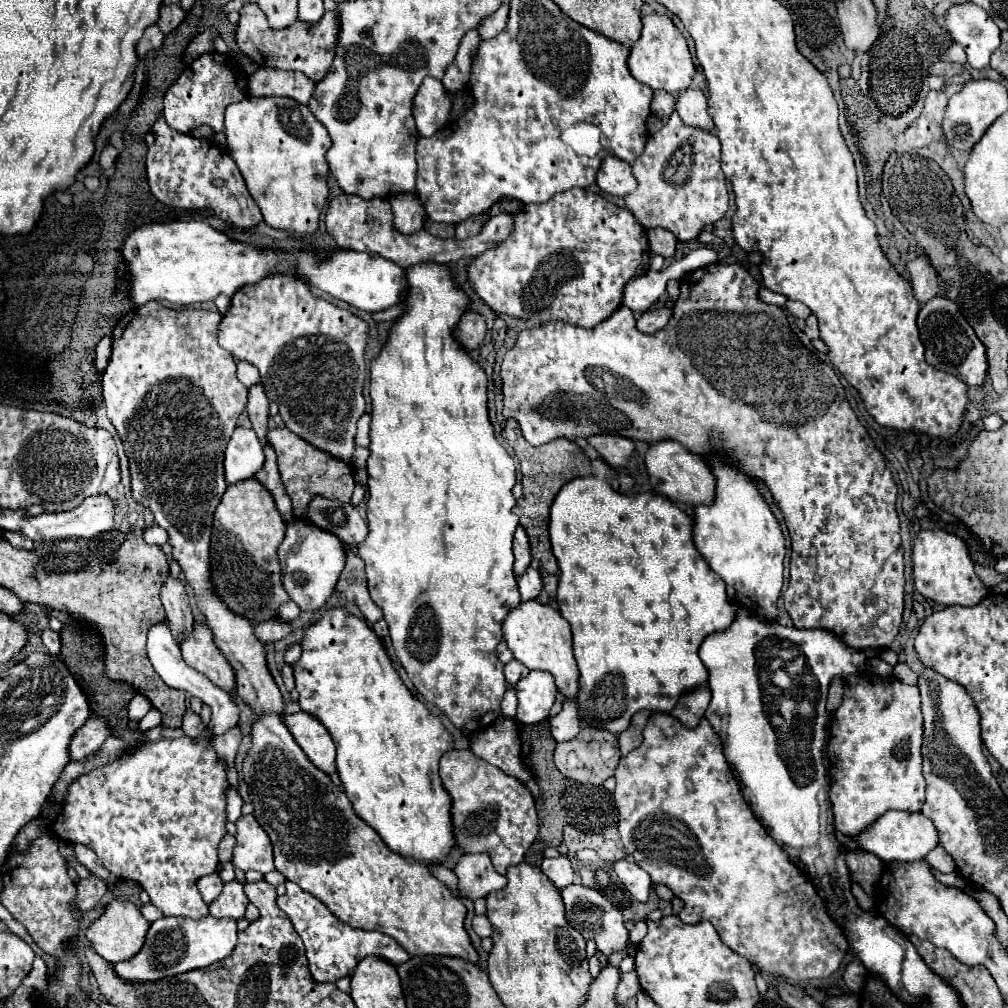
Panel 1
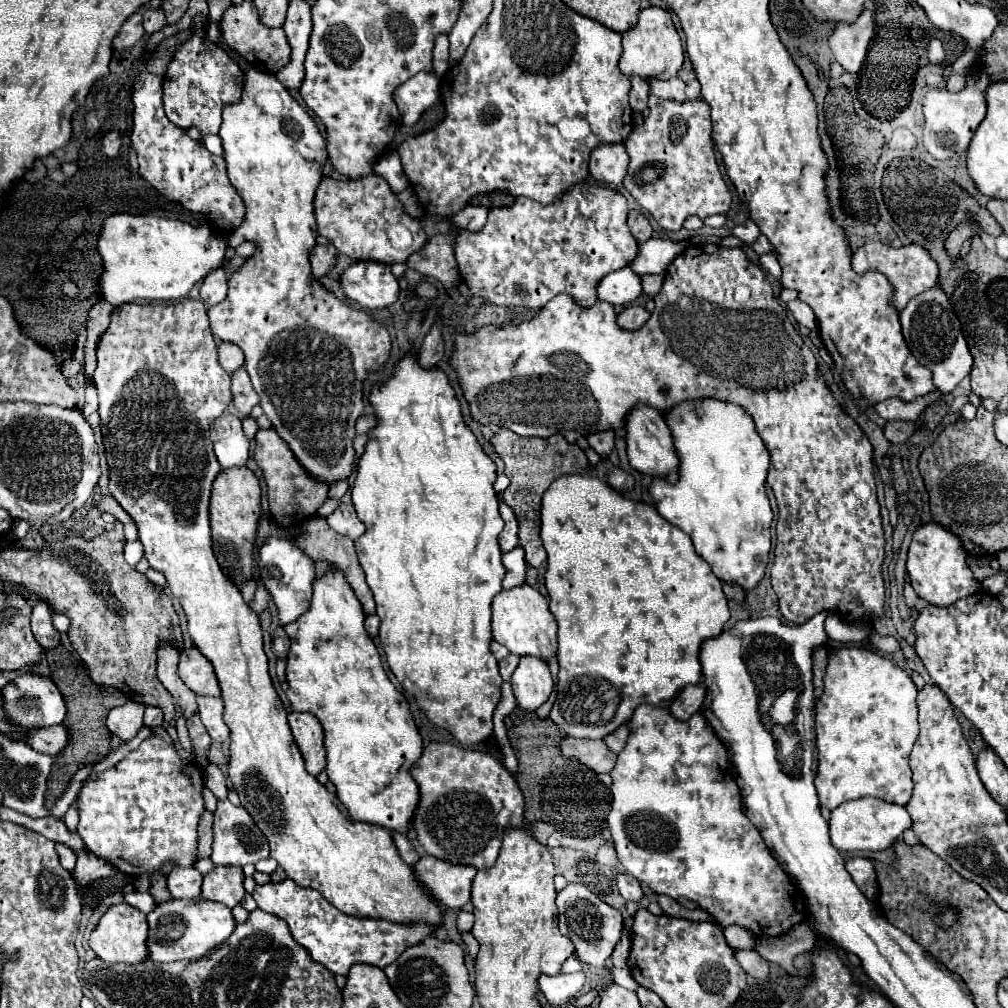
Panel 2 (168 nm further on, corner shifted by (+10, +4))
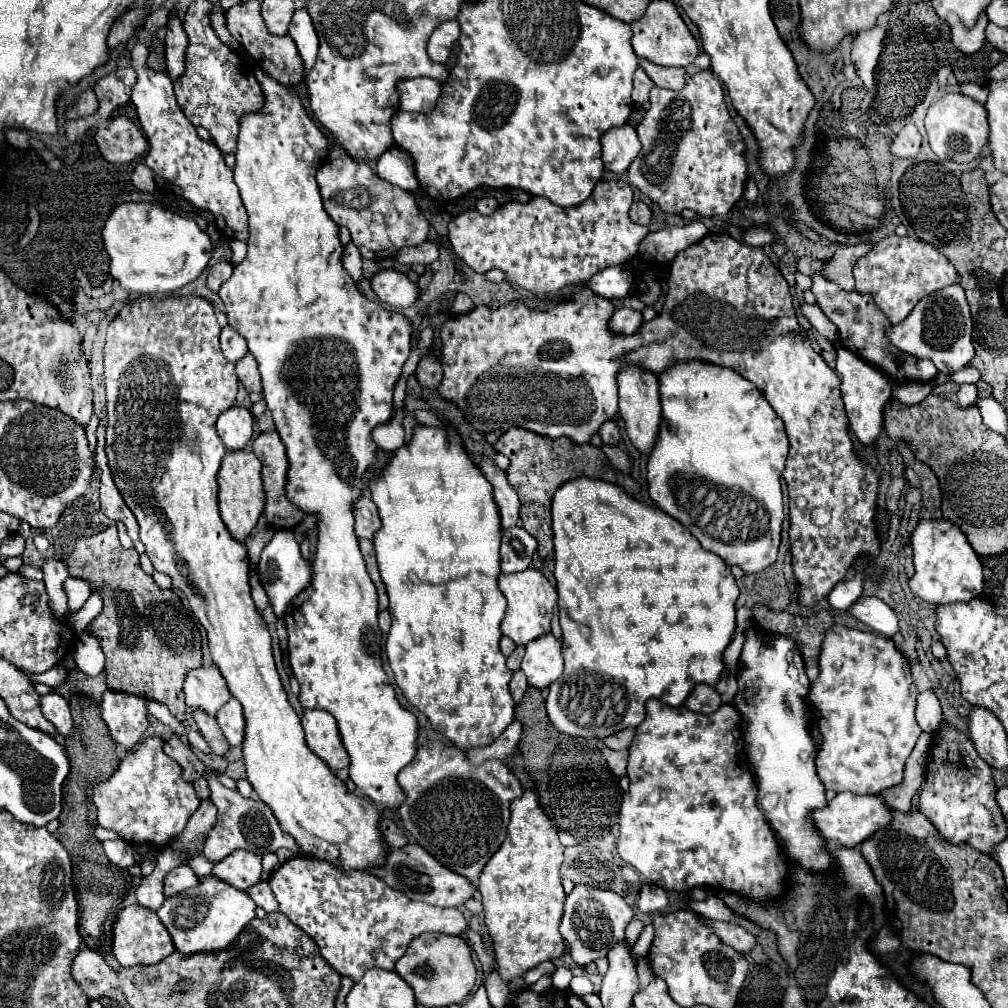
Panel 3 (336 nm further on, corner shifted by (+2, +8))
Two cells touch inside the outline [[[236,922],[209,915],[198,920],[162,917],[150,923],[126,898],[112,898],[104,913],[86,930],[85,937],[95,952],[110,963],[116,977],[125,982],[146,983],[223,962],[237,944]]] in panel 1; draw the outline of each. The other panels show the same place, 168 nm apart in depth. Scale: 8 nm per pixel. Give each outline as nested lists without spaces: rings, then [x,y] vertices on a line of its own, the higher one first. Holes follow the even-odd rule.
[[[112,898],[104,907],[104,913],[92,922],[86,930],[85,937],[91,947],[104,958],[110,965],[124,960],[132,959],[132,956],[144,945],[144,940],[151,923],[142,916],[137,906],[126,898]]]
[[[204,916],[198,920],[162,917],[151,922],[144,945],[132,959],[112,964],[113,973],[125,982],[156,982],[183,972],[203,969],[223,962],[237,944],[236,920]]]

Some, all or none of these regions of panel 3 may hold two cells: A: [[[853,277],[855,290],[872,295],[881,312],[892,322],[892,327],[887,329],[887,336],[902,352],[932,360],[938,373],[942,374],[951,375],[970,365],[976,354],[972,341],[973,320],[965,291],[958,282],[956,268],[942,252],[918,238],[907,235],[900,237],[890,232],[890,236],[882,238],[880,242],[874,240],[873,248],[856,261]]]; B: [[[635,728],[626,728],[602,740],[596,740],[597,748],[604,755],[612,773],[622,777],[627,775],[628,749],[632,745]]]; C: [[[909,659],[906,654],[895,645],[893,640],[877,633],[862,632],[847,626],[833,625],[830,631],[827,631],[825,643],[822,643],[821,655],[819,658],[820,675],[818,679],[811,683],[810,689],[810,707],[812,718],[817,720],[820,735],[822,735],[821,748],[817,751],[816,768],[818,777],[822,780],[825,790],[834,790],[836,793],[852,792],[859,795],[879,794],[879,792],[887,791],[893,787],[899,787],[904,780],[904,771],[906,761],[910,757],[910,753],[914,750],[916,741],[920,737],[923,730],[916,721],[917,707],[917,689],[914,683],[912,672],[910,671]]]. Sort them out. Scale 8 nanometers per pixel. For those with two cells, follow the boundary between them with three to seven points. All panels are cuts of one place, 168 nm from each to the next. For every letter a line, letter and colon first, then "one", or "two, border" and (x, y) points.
A: two, border (957, 282), (927, 293), (899, 322), (892, 325)
B: two, border (602, 740), (612, 749), (627, 749)
C: one

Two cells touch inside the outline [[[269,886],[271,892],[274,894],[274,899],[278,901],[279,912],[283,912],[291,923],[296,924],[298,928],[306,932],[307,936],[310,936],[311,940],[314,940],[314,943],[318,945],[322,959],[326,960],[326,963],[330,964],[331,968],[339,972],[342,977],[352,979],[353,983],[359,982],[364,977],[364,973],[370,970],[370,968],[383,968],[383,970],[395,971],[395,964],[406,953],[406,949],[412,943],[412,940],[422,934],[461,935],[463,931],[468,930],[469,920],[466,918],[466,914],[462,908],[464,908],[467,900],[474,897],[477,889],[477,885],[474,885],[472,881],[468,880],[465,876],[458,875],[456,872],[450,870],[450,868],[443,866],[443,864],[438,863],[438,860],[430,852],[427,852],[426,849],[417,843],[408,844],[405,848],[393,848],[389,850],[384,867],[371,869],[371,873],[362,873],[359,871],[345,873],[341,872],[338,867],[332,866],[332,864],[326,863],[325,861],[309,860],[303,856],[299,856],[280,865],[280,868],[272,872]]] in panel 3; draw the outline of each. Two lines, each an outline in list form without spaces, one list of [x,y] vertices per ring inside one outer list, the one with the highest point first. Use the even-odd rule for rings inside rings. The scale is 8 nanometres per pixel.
[[[417,843],[389,850],[384,867],[371,869],[371,873],[390,885],[393,890],[406,894],[410,900],[440,908],[464,908],[465,902],[474,897],[477,889],[477,885],[472,881],[438,863],[430,852]]]
[[[299,856],[280,865],[271,873],[269,886],[278,901],[279,912],[283,912],[291,923],[306,932],[318,945],[322,959],[330,964],[342,977],[359,982],[370,968],[395,971],[395,964],[402,958],[414,938],[425,933],[461,935],[469,928],[469,920],[462,908],[440,908],[410,900],[403,892],[393,890],[390,885],[372,873],[341,872],[338,867],[318,860]]]

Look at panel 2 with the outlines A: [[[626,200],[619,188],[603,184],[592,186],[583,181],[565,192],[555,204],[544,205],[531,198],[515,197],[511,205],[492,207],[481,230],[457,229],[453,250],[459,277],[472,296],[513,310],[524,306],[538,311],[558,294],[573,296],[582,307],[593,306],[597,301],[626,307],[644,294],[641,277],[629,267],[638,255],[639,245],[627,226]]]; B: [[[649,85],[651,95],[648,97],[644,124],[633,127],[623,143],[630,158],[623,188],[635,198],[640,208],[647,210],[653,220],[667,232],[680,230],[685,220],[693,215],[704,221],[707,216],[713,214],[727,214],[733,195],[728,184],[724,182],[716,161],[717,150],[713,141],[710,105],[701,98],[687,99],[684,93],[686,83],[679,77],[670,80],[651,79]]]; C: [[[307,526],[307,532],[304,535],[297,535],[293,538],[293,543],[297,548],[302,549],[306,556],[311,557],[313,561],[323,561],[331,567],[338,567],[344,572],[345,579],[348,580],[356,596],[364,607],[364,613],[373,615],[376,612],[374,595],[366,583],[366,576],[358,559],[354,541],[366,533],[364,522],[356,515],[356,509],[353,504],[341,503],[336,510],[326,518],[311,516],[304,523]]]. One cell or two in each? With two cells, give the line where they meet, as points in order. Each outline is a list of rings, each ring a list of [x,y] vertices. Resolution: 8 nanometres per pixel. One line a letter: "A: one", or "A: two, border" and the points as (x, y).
A: two, border (628, 266), (610, 271), (597, 283), (595, 295), (598, 300)
B: two, border (651, 94), (654, 93), (659, 97), (677, 100), (687, 99)
C: two, border (325, 518), (326, 522), (334, 530), (347, 535), (353, 541)

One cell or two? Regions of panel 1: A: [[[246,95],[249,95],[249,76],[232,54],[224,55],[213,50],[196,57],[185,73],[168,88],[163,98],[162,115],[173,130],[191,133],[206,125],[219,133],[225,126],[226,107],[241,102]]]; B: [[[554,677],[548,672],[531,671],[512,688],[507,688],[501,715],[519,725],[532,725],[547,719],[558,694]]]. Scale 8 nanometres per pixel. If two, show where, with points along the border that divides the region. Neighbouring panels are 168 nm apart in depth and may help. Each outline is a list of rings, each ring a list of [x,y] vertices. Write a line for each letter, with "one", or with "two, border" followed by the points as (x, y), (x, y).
A: one
B: two, border (513, 687), (516, 696), (515, 718)

